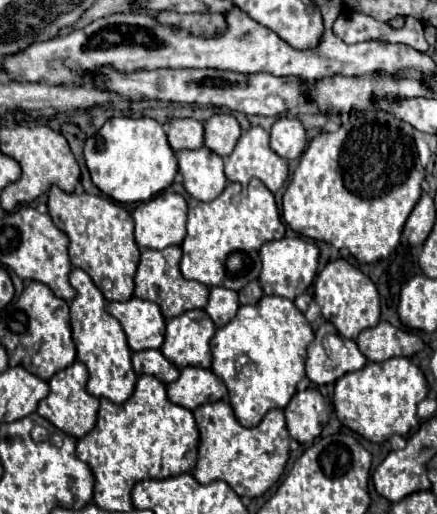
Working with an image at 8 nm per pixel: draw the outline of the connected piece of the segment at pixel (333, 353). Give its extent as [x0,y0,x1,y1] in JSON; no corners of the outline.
[305,323,367,385]

